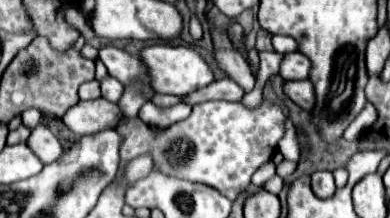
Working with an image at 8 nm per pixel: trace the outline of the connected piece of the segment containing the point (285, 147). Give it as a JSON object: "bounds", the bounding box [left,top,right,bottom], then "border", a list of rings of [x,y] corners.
{"bounds":[278,119,300,161],"border":[[[286,119],[286,123],[284,123],[284,137],[278,143],[278,151],[284,155],[284,159],[290,159],[290,161],[298,161],[298,157],[300,157],[300,145],[298,145],[296,129],[294,129],[290,119]]]}

